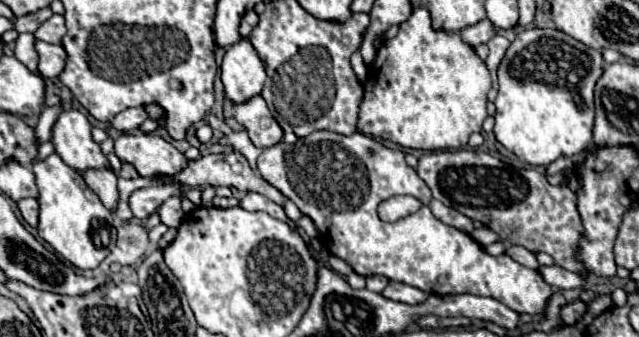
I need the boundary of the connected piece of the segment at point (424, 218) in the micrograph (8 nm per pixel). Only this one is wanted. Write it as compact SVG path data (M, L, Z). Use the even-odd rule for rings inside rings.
M314 131L312 135L298 139L294 145L280 141L262 151L262 155L258 157L258 171L270 185L274 185L282 195L294 201L296 207L314 221L320 243L332 255L344 259L362 277L384 275L390 281L406 283L428 295L440 295L440 297L450 293L484 295L498 299L500 303L508 305L518 313L530 313L530 315L544 315L546 305L552 293L556 291L540 277L538 271L516 263L506 253L498 257L488 255L484 247L476 243L468 233L444 225L430 213L428 207L422 207L420 211L394 223L382 221L376 211L378 203L394 195L414 195L422 203L428 203L432 199L432 193L428 185L418 177L416 169L412 169L406 163L404 153L400 149L388 149L386 145L378 143L372 137L366 137L362 133L346 137L332 131Z

